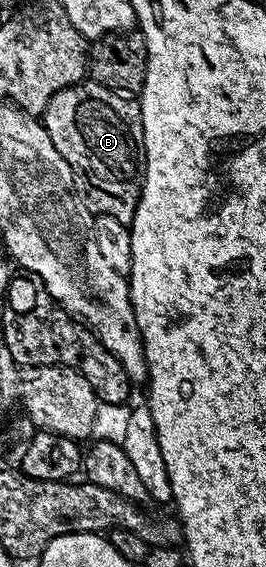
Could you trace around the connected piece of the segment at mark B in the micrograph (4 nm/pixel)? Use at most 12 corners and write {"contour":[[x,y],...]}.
{"contour":[[88,79],[43,112],[95,216],[130,225],[143,119]]}

